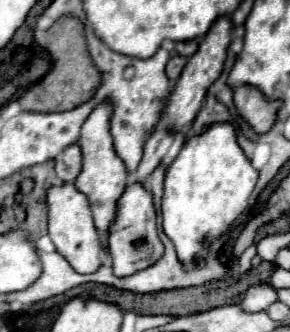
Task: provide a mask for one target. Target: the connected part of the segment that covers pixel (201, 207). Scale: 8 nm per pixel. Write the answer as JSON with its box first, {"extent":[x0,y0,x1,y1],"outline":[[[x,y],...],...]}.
{"extent":[162,122,258,268],"outline":[[[218,122],[210,124],[204,132],[198,136],[190,136],[178,156],[172,160],[172,164],[166,168],[164,178],[164,198],[162,198],[163,229],[166,236],[174,242],[180,262],[186,268],[192,268],[196,258],[204,256],[204,242],[214,240],[222,236],[228,226],[246,210],[248,196],[252,194],[258,180],[258,172],[246,158],[244,150],[240,148],[236,140],[236,130],[230,122]]]}

